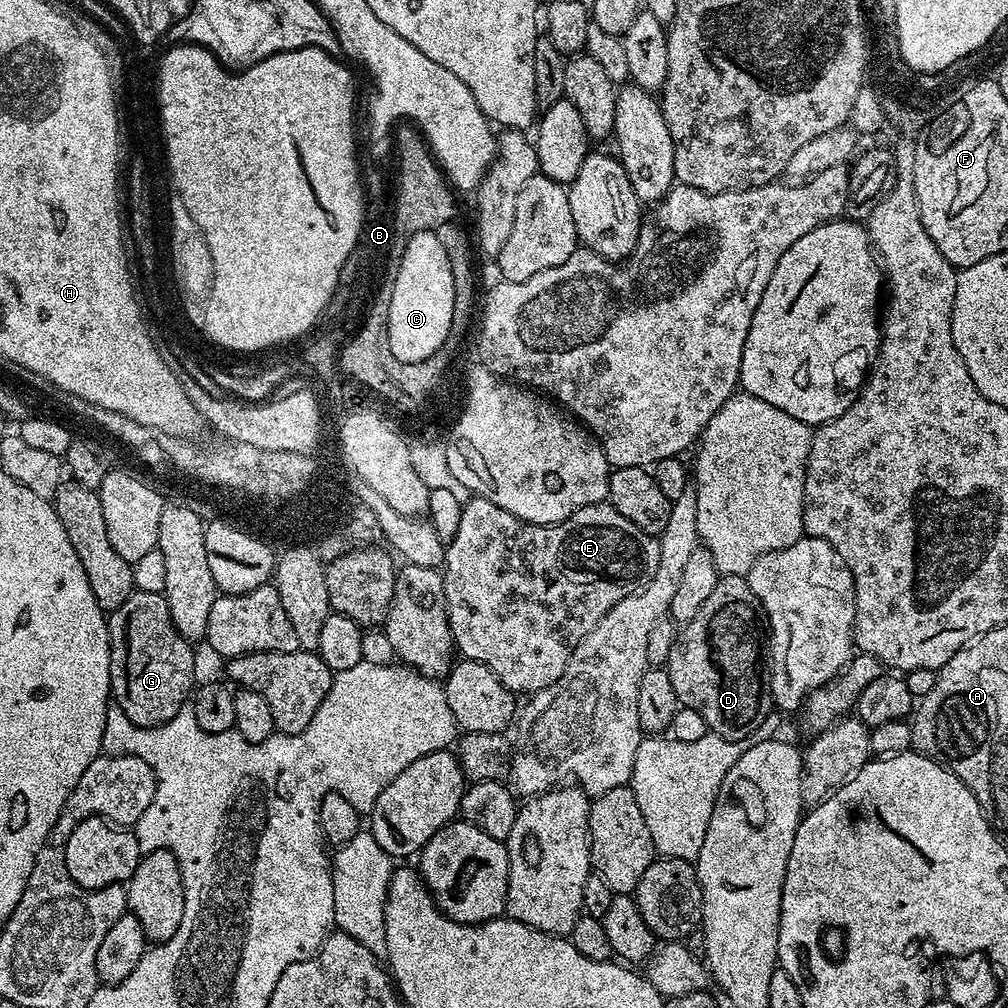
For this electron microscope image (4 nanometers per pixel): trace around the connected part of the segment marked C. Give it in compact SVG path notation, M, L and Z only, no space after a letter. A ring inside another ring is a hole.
M435 231L418 232L409 238L400 265L397 266L396 277L391 281L390 287L392 289L391 335L395 357L408 363L410 358L419 359L420 356L427 354L433 356L441 346L449 343L453 335L454 274L450 274L450 258L446 258L446 250L442 250L442 242L438 242Z

